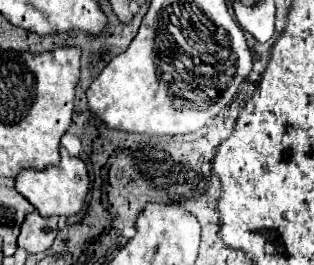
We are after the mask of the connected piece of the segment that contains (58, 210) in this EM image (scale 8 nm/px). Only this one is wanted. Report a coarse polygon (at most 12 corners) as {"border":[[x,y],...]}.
{"border":[[60,148],[60,164],[20,170],[16,190],[40,216],[76,216],[86,164]]}

